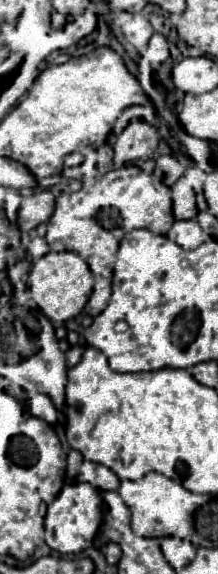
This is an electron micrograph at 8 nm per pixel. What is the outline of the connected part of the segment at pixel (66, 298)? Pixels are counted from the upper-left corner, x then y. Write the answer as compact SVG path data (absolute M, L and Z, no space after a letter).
M48 250L34 262L30 274L30 296L38 304L38 308L52 320L62 322L72 318L90 298L94 290L94 278L88 270L86 262L76 252L52 252Z

